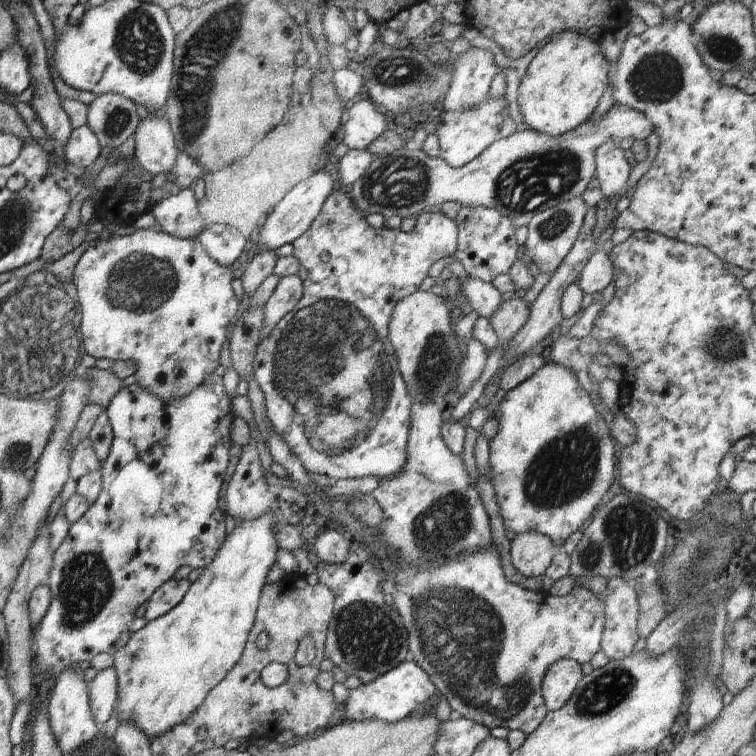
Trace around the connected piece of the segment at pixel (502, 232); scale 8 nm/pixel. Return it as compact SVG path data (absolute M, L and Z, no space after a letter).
M462 206L453 220L457 226L456 260L472 278L491 283L494 277L509 272L516 260L518 246L514 223L497 210L485 206Z

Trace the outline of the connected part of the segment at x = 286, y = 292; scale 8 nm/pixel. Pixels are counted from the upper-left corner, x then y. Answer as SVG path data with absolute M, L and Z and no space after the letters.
M298 275L286 276L279 280L269 300L263 304L264 322L260 328L261 340L266 338L276 328L276 324L293 310L302 298L303 292L304 283Z

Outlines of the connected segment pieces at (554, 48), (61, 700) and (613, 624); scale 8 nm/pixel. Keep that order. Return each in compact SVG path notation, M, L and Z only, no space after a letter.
M568 30L554 35L552 40L535 54L517 91L520 116L530 129L556 138L578 128L590 119L592 112L598 106L598 100L609 84L609 61L604 56L600 45L601 40L592 40L585 33Z
M84 661L77 665L76 668L67 668L58 676L50 696L50 704L48 703L48 724L63 754L75 753L85 744L92 742L101 729L90 710L89 684L84 681L89 662Z
M608 578L606 582L606 620L600 648L610 661L618 661L630 656L641 638L637 629L640 603L635 589L624 578Z

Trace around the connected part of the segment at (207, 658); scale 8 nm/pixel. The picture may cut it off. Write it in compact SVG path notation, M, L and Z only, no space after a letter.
M274 507L268 514L258 516L257 513L247 510L243 521L225 536L226 540L224 539L214 560L202 570L196 582L190 583L182 602L170 612L147 622L143 628L132 633L128 644L113 654L113 667L118 679L118 700L115 705L115 718L118 723L134 722L149 741L154 740L160 734L172 730L174 726L186 722L186 718L190 718L202 706L210 690L218 686L238 664L249 632L254 626L261 590L267 583L268 572L277 564L276 552L279 546L274 536L274 511L279 512Z

